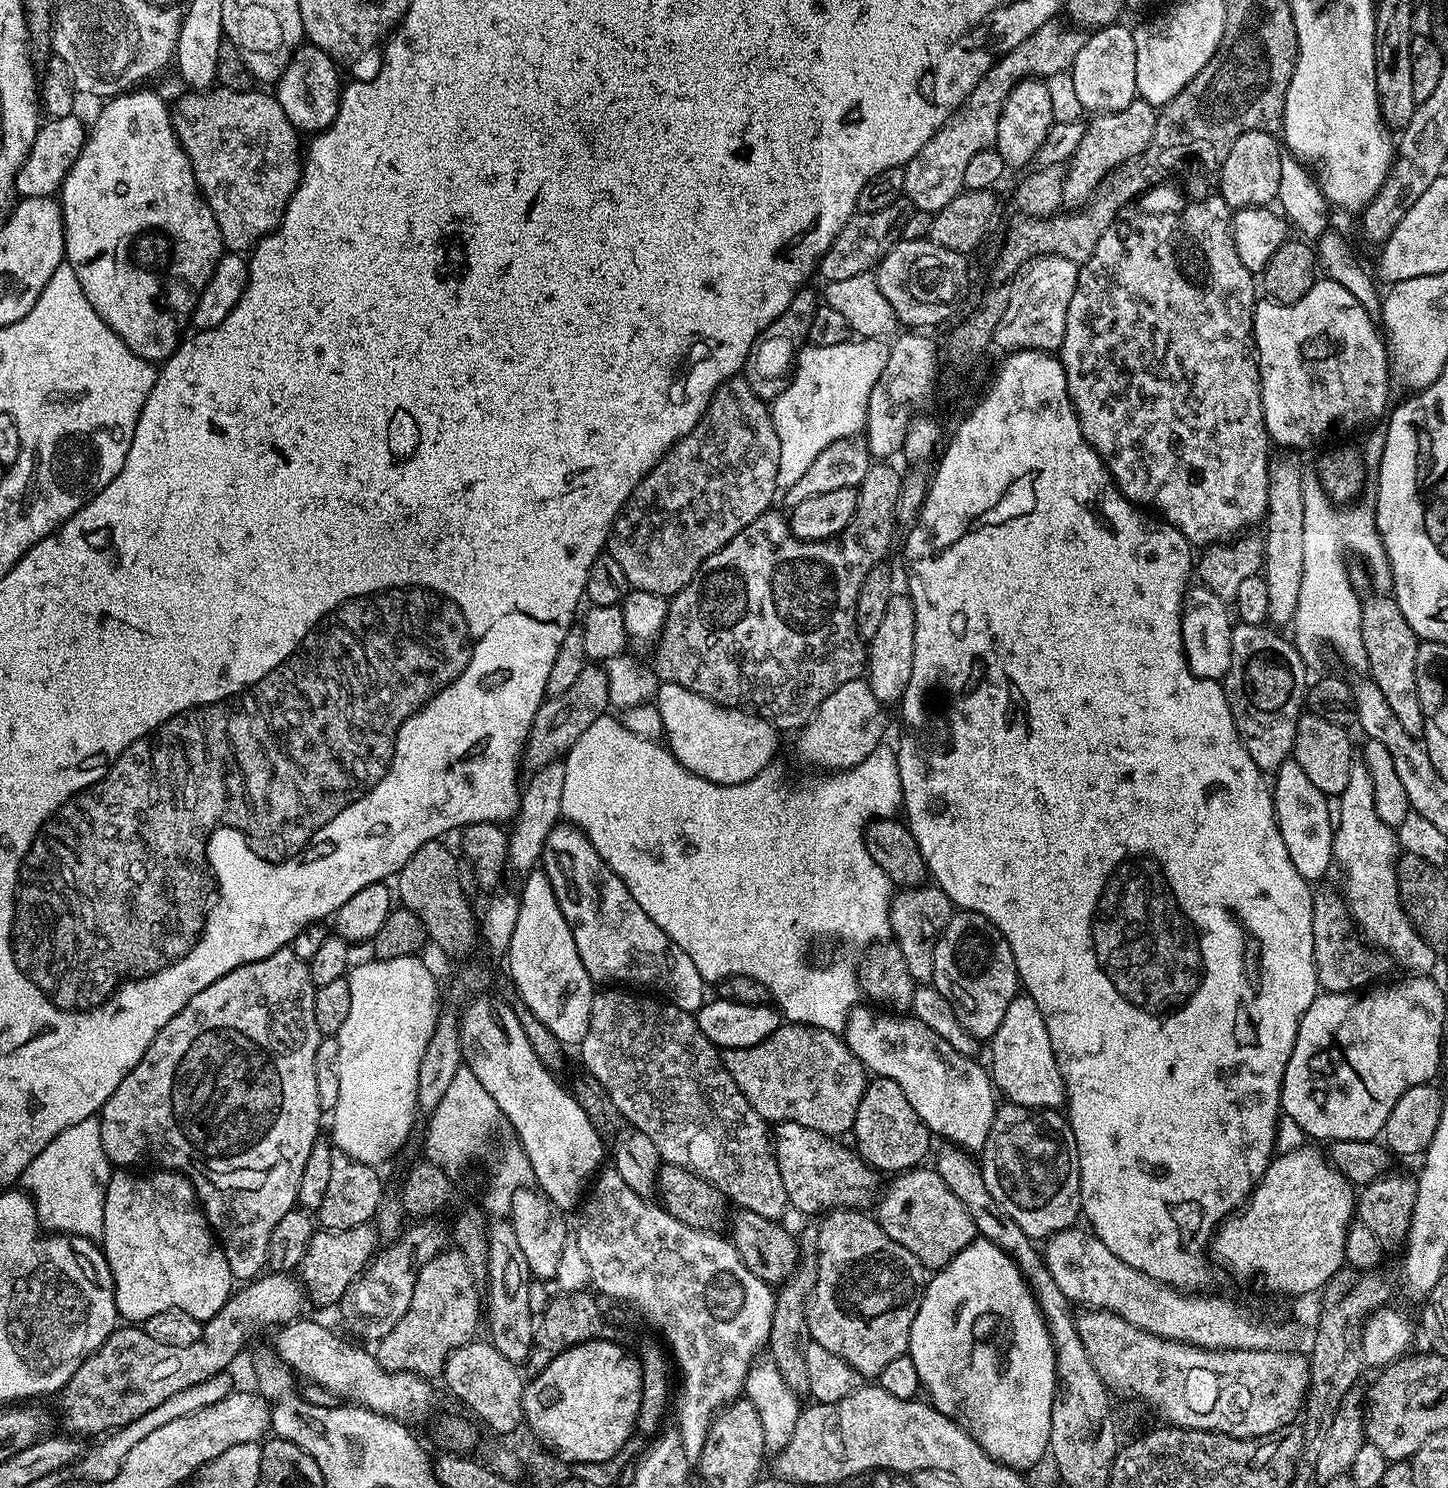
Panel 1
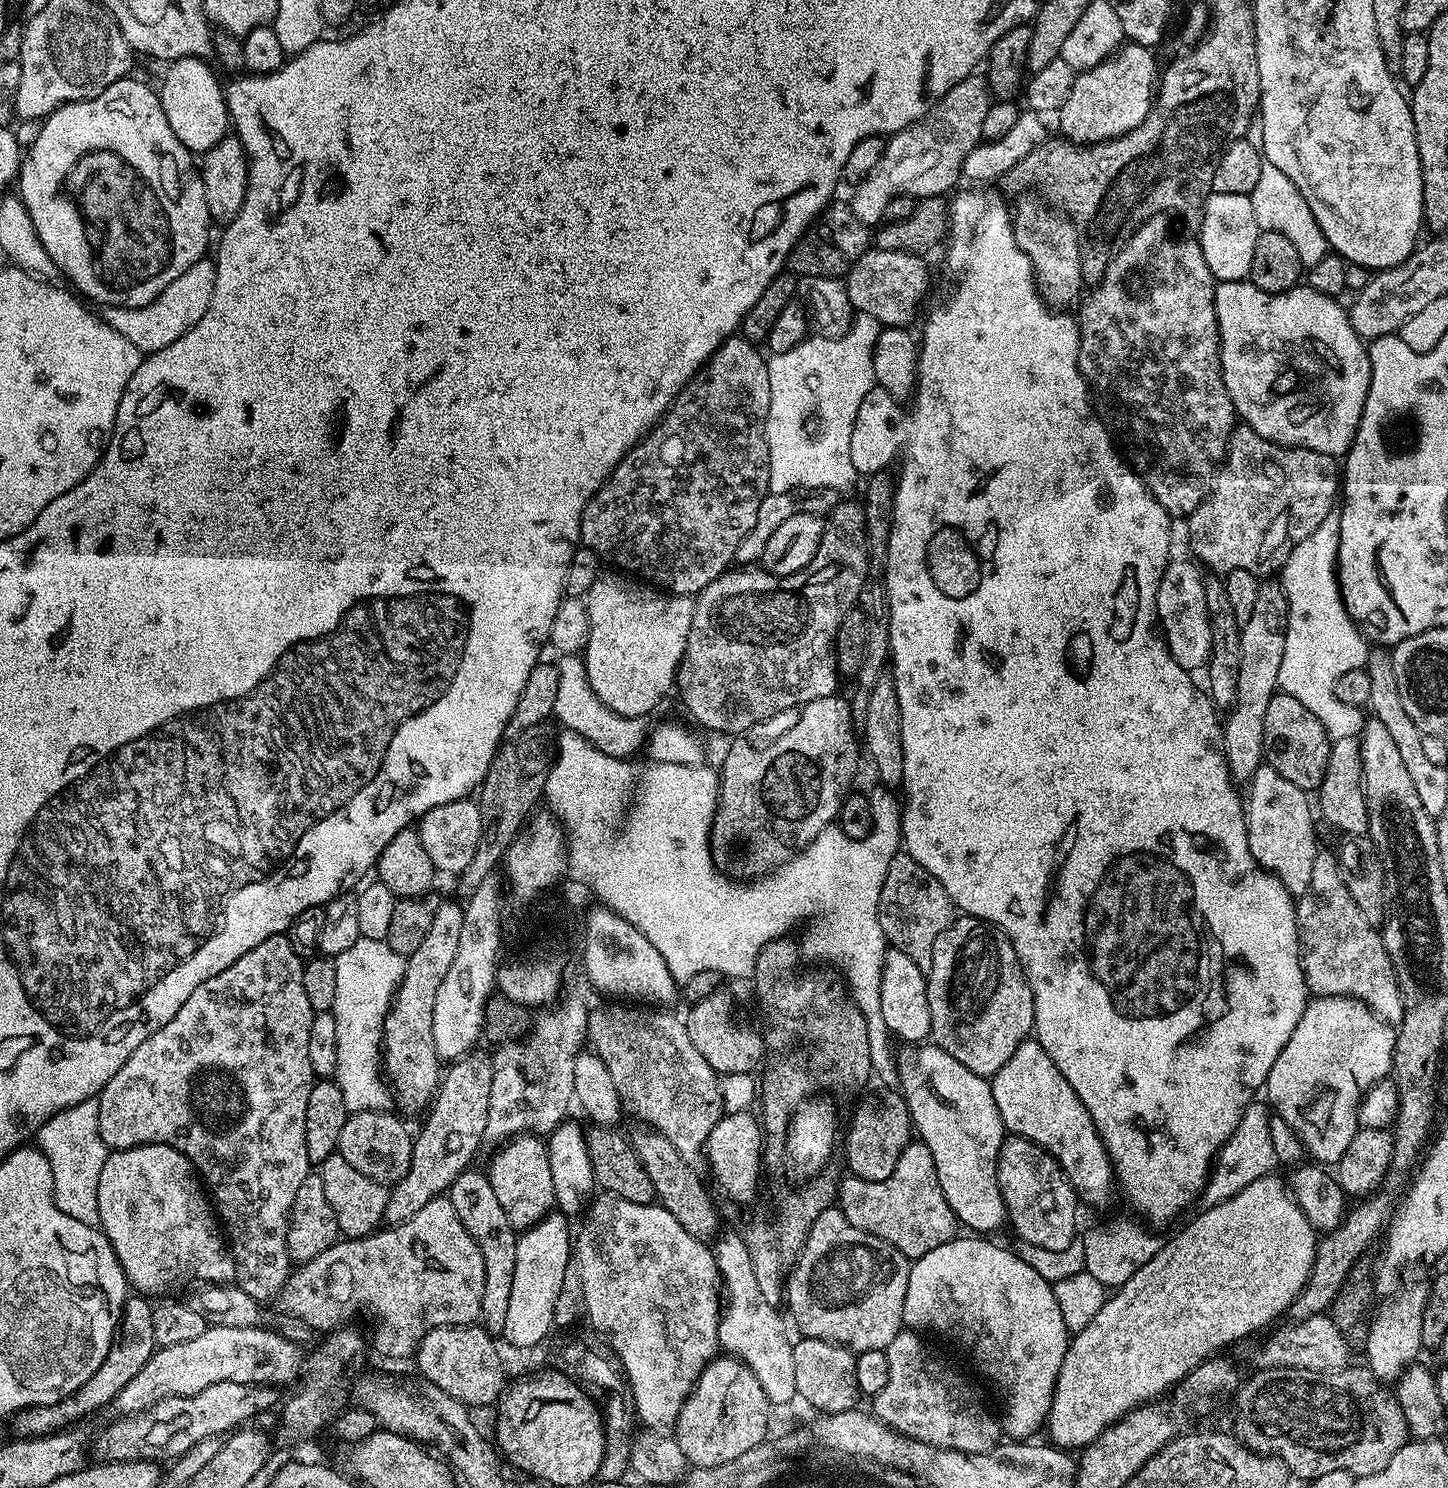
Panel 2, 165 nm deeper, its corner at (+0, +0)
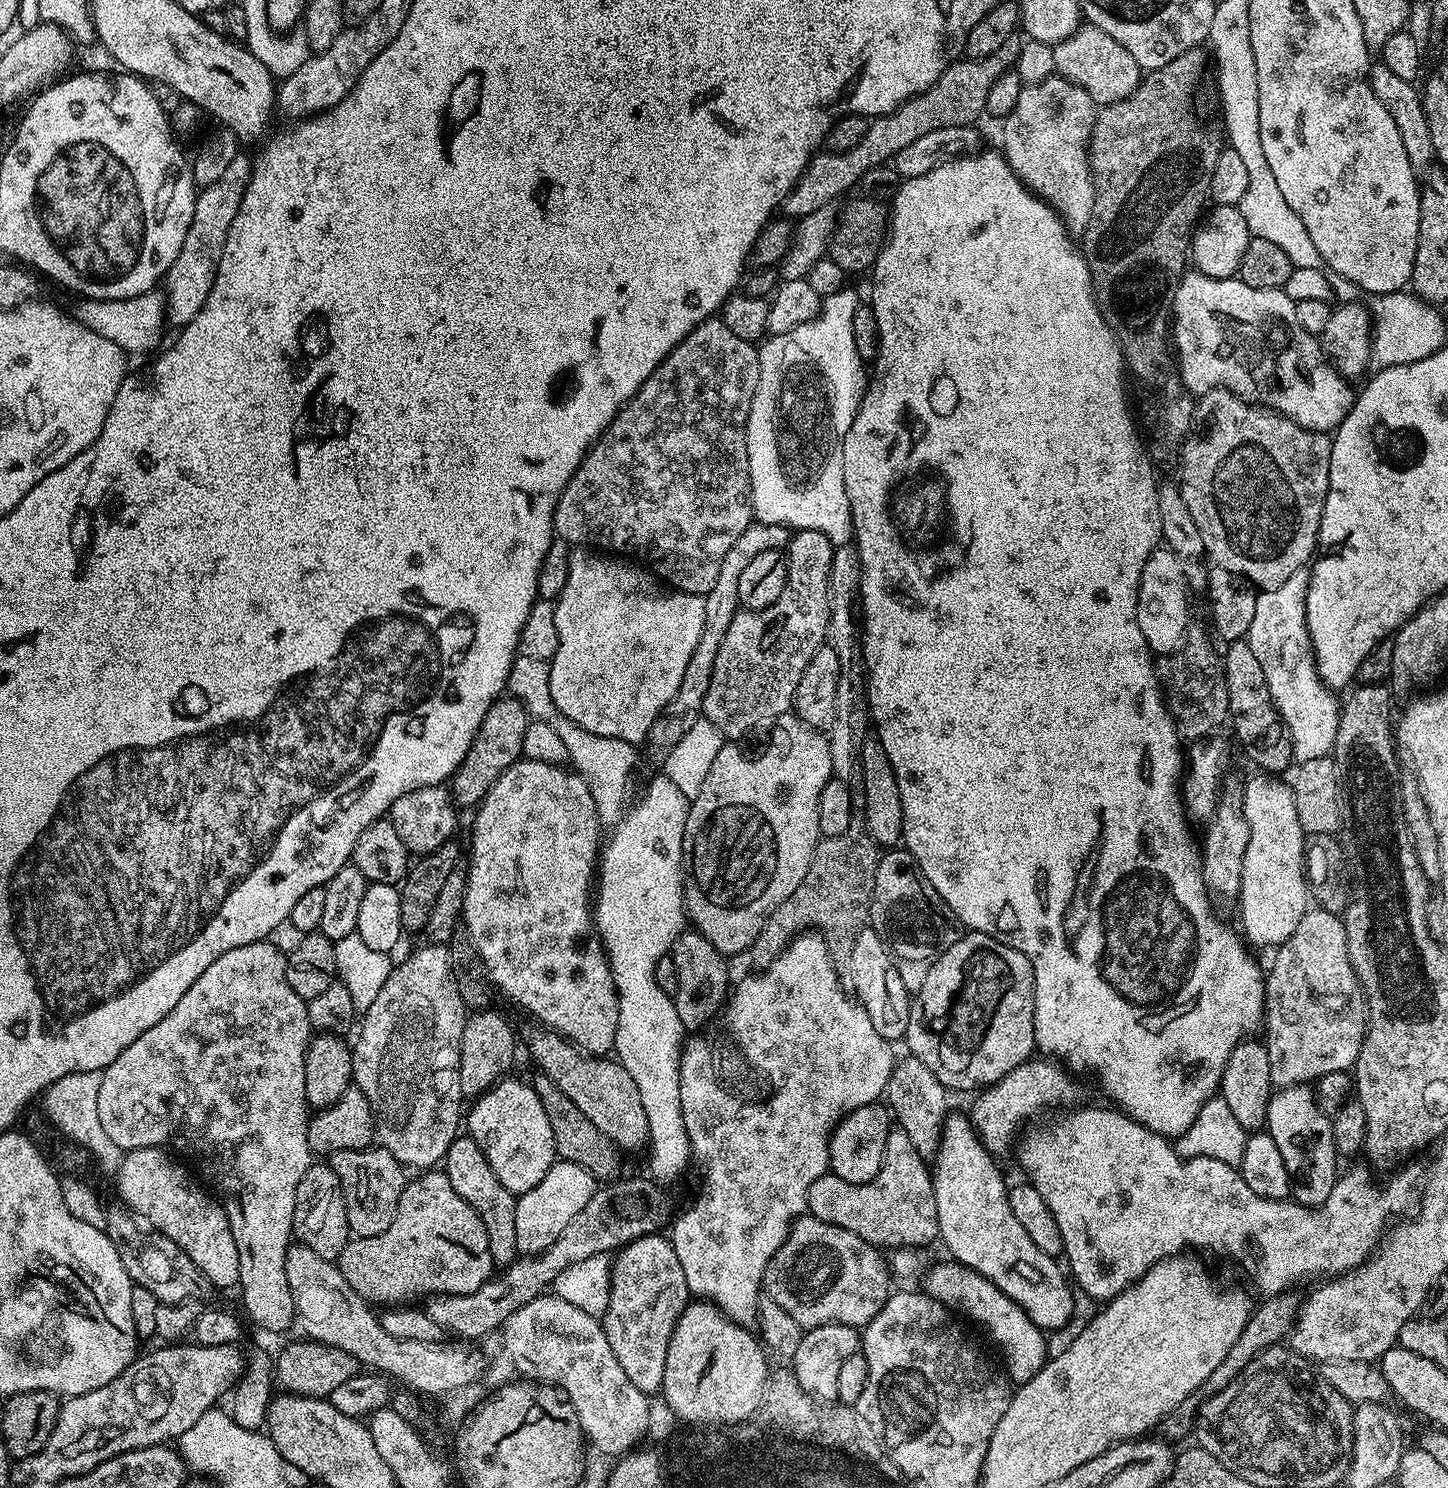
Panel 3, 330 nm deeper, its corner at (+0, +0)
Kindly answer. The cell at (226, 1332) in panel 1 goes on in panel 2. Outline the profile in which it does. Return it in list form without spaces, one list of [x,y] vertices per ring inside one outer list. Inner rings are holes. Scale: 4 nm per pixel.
[[[435,1196],[430,1202],[426,1202],[426,1206],[422,1206],[422,1210],[418,1210],[418,1214],[414,1214],[414,1218],[410,1218],[406,1222],[381,1227],[371,1236],[337,1239],[335,1244],[322,1250],[322,1254],[318,1254],[318,1257],[297,1265],[289,1273],[287,1282],[277,1292],[276,1299],[278,1299],[279,1311],[283,1315],[298,1318],[299,1321],[305,1322],[308,1328],[316,1332],[319,1330],[329,1332],[338,1328],[342,1322],[340,1316],[346,1318],[349,1316],[350,1310],[360,1307],[362,1303],[369,1304],[376,1311],[376,1329],[373,1330],[372,1336],[370,1334],[371,1347],[376,1347],[388,1360],[404,1360],[407,1356],[409,1359],[415,1353],[416,1347],[420,1345],[422,1338],[430,1330],[451,1324],[476,1324],[480,1319],[480,1311],[482,1310],[482,1286],[485,1282],[486,1270],[482,1266],[482,1250],[478,1250],[478,1246],[472,1235],[466,1230],[466,1226],[462,1226],[451,1199]]]

